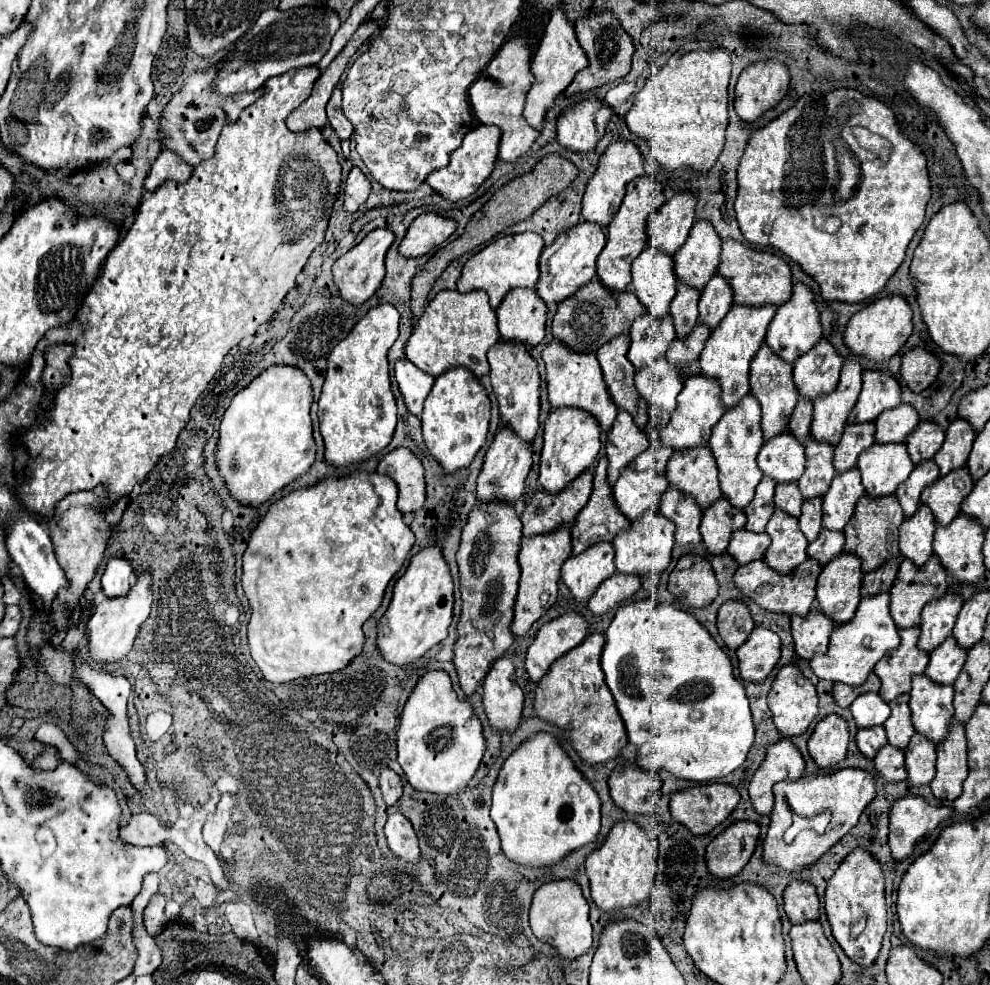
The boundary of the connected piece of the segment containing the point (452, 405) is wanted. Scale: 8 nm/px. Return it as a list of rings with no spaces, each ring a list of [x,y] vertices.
[[[455,367],[435,379],[435,385],[425,399],[421,423],[425,447],[431,453],[431,457],[443,467],[445,473],[455,473],[473,463],[473,457],[485,445],[487,439],[491,415],[489,409],[491,405],[487,393],[471,371]]]

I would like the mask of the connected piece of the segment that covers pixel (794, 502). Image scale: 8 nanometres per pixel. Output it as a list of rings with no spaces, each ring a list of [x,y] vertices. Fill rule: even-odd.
[[[777,485],[775,489],[775,507],[789,513],[791,517],[801,517],[801,505],[803,497],[797,485]]]

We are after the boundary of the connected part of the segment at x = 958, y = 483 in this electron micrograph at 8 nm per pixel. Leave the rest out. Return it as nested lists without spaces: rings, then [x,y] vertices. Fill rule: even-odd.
[[[957,469],[941,479],[937,479],[929,489],[923,489],[921,493],[921,505],[929,507],[935,515],[937,525],[949,525],[961,511],[961,503],[973,489],[973,479],[969,477],[969,471]]]

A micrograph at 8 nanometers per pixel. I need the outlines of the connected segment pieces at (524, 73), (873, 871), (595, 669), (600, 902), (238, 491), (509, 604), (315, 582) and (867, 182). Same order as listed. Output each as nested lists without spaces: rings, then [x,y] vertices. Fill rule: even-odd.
[[[511,39],[501,47],[501,51],[493,57],[493,61],[487,65],[487,69],[469,89],[469,97],[477,121],[501,129],[499,155],[497,155],[499,161],[507,161],[507,163],[517,161],[523,153],[531,149],[531,145],[539,137],[539,133],[535,129],[529,129],[529,123],[523,121],[525,93],[531,83],[533,83],[533,75],[529,69],[529,45],[523,39]]]
[[[851,851],[843,865],[829,879],[825,893],[825,911],[833,929],[833,937],[845,955],[861,967],[869,967],[881,949],[881,941],[887,927],[885,895],[883,895],[883,871],[881,865],[865,851]]]
[[[593,633],[581,645],[559,657],[551,665],[549,675],[539,681],[533,705],[539,719],[545,719],[567,731],[573,749],[587,765],[601,765],[619,757],[629,743],[623,719],[615,707],[615,699],[605,683],[601,669],[603,645],[605,637]]]
[[[615,823],[601,849],[587,857],[587,877],[595,905],[605,913],[643,905],[649,899],[653,879],[657,873],[657,843],[635,823]]]
[[[283,365],[269,367],[233,397],[221,421],[219,441],[215,449],[215,465],[227,485],[227,491],[237,503],[247,507],[259,507],[271,501],[271,497],[279,493],[283,487],[287,487],[289,483],[293,483],[295,479],[299,479],[303,473],[309,471],[309,467],[315,461],[315,441],[311,435],[311,419],[309,419],[311,401],[313,391],[305,373]]]
[[[477,505],[473,513],[469,513],[469,521],[461,535],[457,565],[463,613],[457,625],[459,637],[455,641],[453,665],[467,697],[481,687],[493,663],[501,659],[513,643],[509,625],[513,621],[513,603],[519,583],[517,555],[523,539],[521,527],[521,519],[511,505]]]
[[[357,471],[357,473],[343,477],[343,479],[325,479],[313,487],[293,491],[293,493],[285,495],[283,499],[275,501],[249,539],[249,547],[243,555],[243,577],[241,577],[245,597],[249,599],[249,605],[251,605],[251,621],[247,625],[247,647],[249,647],[253,661],[261,669],[263,677],[273,683],[287,683],[287,681],[293,681],[293,679],[305,677],[305,675],[321,675],[321,673],[329,673],[329,671],[331,673],[341,671],[345,665],[349,665],[349,661],[361,651],[363,623],[377,611],[389,581],[403,567],[409,551],[413,549],[413,543],[415,543],[415,535],[405,525],[403,515],[397,509],[397,485],[389,477],[379,475],[379,473]]]
[[[839,89],[827,95],[803,95],[795,107],[779,115],[767,127],[755,131],[737,167],[737,181],[739,189],[735,213],[743,237],[753,245],[767,245],[785,253],[807,275],[811,275],[813,281],[819,283],[825,301],[841,303],[859,303],[883,291],[885,283],[905,259],[907,245],[913,239],[915,231],[921,227],[925,219],[925,205],[931,197],[931,185],[923,153],[899,131],[895,115],[887,105],[883,105],[875,97],[865,97],[855,89]],[[835,141],[845,141],[847,149],[857,157],[861,169],[853,195],[847,201],[839,201],[839,205],[835,201],[833,183],[839,179]],[[815,207],[825,207],[829,215],[841,219],[841,227],[837,233],[825,233],[813,225]]]

